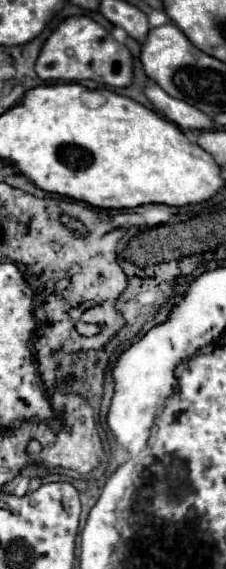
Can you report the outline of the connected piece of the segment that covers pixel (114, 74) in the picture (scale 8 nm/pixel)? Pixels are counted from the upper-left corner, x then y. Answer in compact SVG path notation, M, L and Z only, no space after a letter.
M69 16L63 22L59 22L45 40L41 54L37 58L37 74L45 82L95 80L103 86L107 84L113 88L123 88L131 84L133 58L127 46L115 42L113 36L95 20L87 16Z

